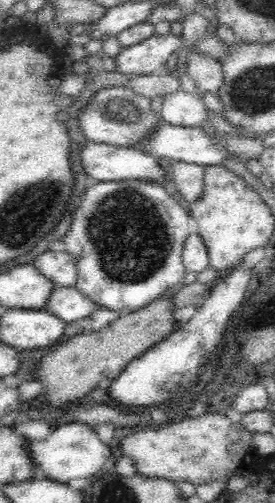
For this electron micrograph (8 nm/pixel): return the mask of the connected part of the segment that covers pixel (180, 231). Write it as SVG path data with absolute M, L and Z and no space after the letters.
M132 179L93 184L95 186L83 191L81 204L73 212L73 224L69 226L69 232L58 238L65 244L65 253L75 257L77 281L73 288L100 307L105 306L120 314L139 310L159 299L160 294L178 284L186 273L181 254L190 235L187 209L167 193L162 183Z

